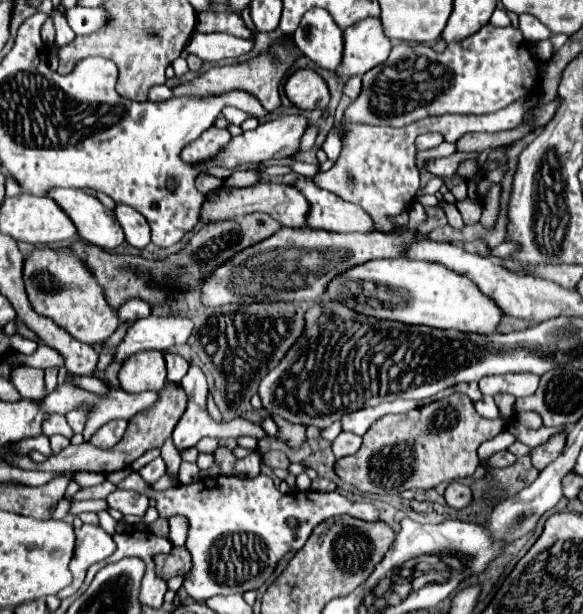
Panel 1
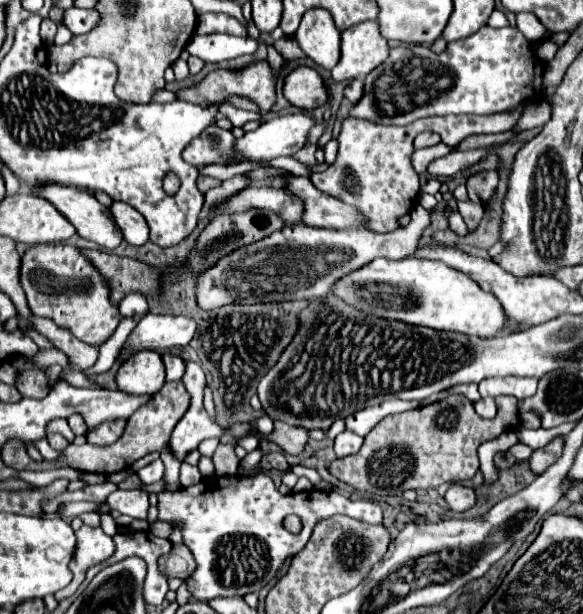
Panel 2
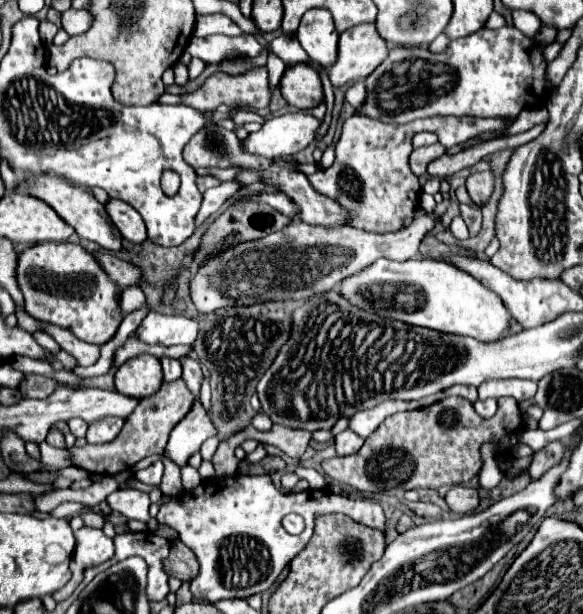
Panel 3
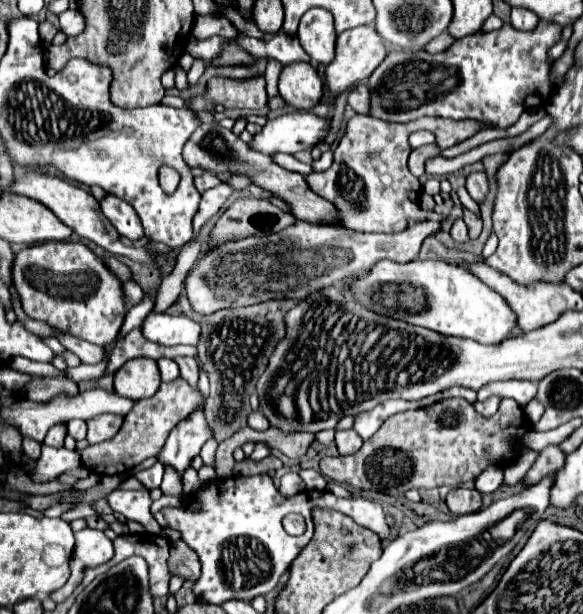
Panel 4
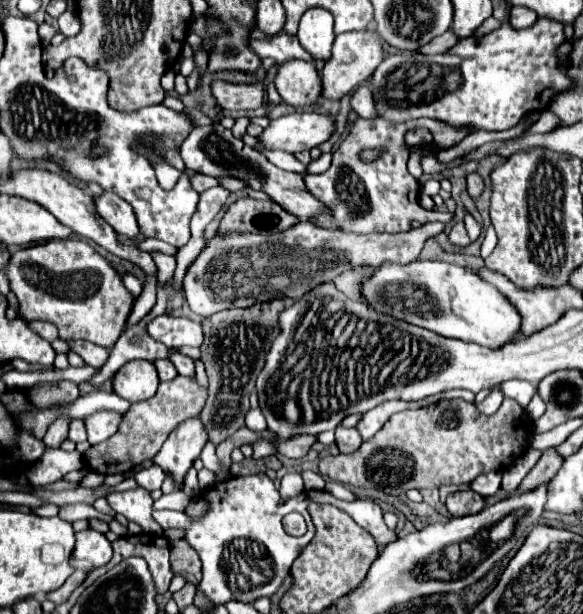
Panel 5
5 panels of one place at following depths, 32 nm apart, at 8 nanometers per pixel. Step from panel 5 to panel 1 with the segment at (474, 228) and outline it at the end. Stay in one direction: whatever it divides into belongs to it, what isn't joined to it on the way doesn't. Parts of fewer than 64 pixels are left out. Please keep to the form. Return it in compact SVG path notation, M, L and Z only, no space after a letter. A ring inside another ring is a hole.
M466 198L466 200L456 202L456 206L458 206L458 210L460 210L466 224L476 224L480 220L480 204L478 202Z

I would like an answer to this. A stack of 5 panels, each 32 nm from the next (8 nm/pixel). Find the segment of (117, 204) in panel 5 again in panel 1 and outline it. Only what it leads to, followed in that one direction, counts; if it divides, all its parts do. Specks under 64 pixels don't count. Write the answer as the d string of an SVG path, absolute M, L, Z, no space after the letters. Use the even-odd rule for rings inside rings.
M118 204L114 214L116 214L116 220L120 222L120 226L124 228L126 242L130 246L144 248L150 244L150 228L148 228L148 222L140 216L140 212L136 212L134 208L128 208L124 204Z

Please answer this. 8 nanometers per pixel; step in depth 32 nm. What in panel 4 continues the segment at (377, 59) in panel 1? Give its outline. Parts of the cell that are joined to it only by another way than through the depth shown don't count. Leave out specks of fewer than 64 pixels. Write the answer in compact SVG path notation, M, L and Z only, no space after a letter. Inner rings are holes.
M370 24L358 26L358 28L352 28L348 32L338 34L336 58L334 58L332 64L326 66L326 82L330 86L330 92L336 96L342 90L350 90L352 86L364 82L380 66L380 62L386 58L386 54L388 54L388 50L384 46L382 38L378 36L376 28L370 26Z

